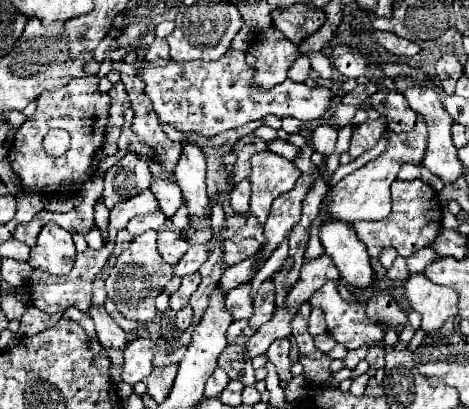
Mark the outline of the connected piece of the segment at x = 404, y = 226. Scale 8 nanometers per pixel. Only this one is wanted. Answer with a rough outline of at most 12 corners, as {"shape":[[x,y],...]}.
{"shape":[[395,181],[393,209],[353,229],[369,257],[409,257],[441,229],[435,189]]}

